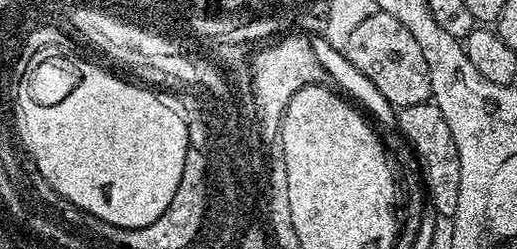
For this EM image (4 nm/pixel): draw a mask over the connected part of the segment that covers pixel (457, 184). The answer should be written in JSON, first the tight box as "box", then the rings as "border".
{"box":[397,100,461,219],"border":[[[431,100],[402,107],[397,114],[397,129],[419,162],[422,185],[430,209],[432,206],[437,213],[444,214],[444,219],[454,218],[457,212],[457,192],[461,192],[461,160],[453,132],[449,132],[449,124],[445,124],[445,116],[441,116],[441,108],[437,108]]]}

